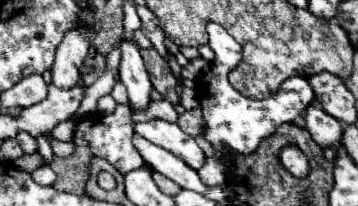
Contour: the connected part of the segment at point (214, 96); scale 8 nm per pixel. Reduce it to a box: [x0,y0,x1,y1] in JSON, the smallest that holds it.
[195,22,315,188]

